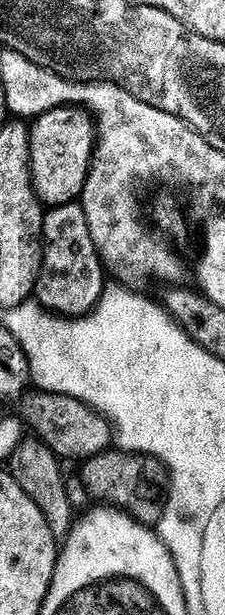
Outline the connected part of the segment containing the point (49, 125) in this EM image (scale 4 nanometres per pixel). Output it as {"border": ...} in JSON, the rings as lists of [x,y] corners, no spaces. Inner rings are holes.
{"border":[[[80,107],[52,109],[32,122],[29,131],[29,169],[33,173],[33,189],[37,192],[42,206],[54,207],[76,202],[85,190],[85,184],[73,185],[73,173],[65,173],[61,167],[49,167],[53,169],[45,173],[45,165],[40,157],[41,149],[61,149],[61,153],[65,153],[61,161],[69,157],[69,153],[73,153],[73,157],[81,153],[81,165],[89,169],[93,162],[93,147],[96,144],[97,126],[94,118]],[[53,141],[57,141],[57,145],[53,145]],[[67,177],[69,181],[65,181]]]}

